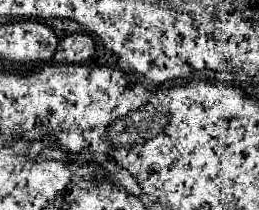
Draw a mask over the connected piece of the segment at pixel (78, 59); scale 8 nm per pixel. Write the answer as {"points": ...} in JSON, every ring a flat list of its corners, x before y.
{"points":[[74,33,58,43,54,53,56,63,84,63,94,53,94,41,84,33]]}

